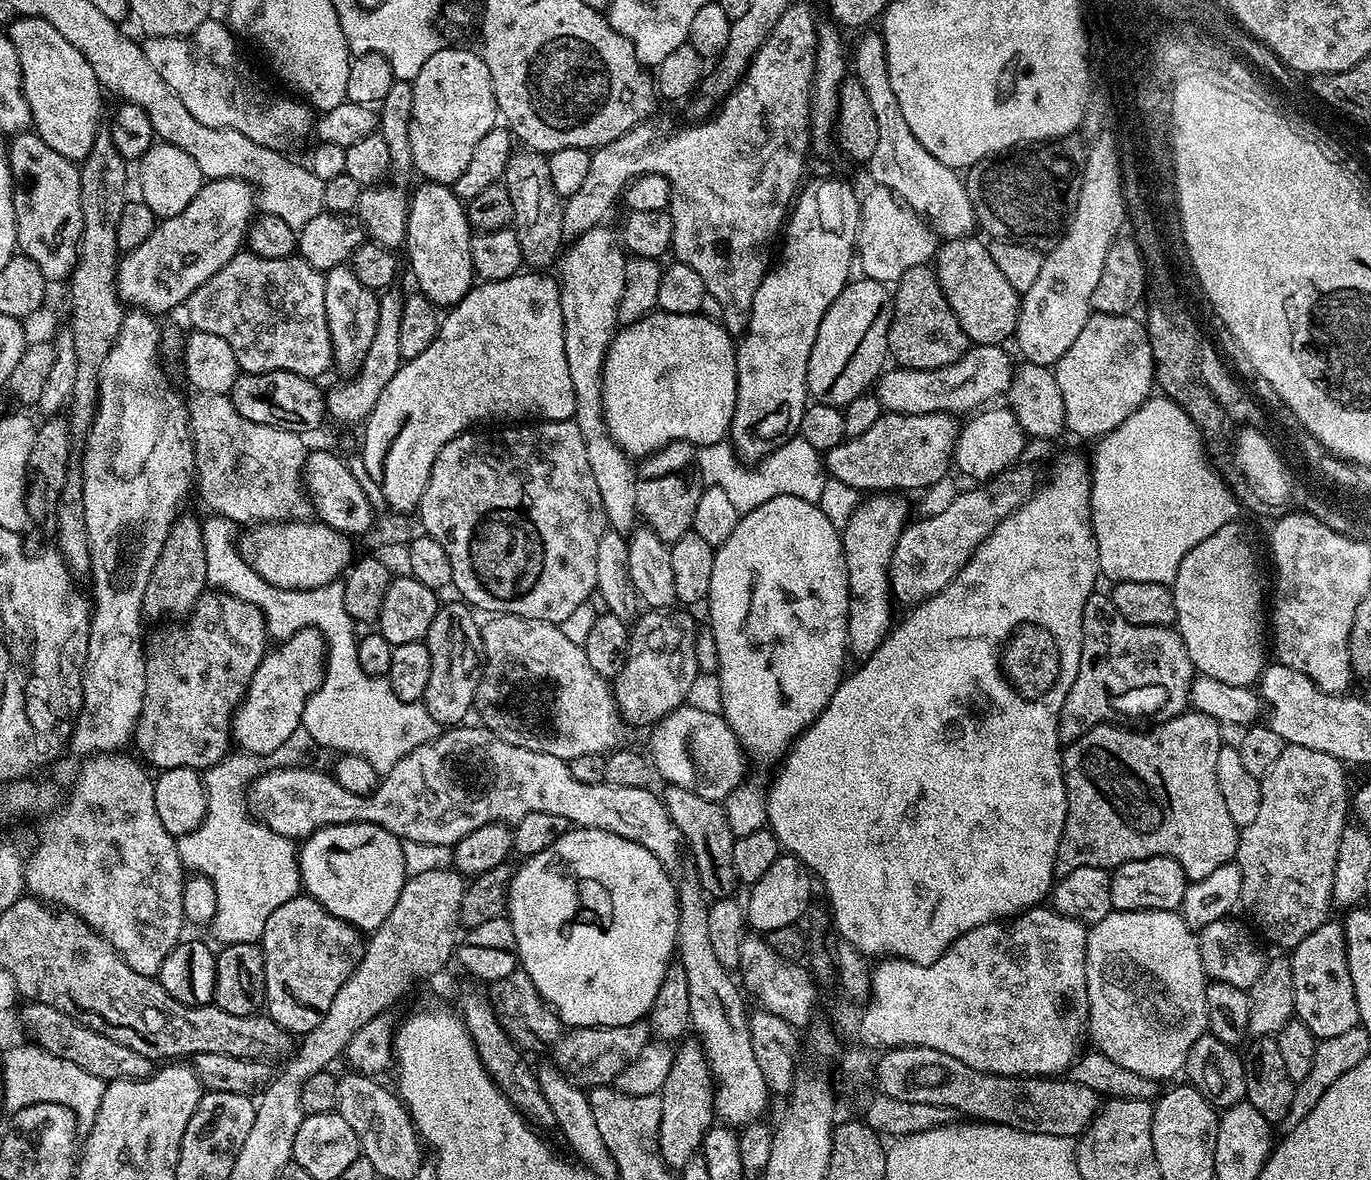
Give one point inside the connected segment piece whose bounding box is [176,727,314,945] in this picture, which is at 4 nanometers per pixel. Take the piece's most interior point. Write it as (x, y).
(253, 869)

